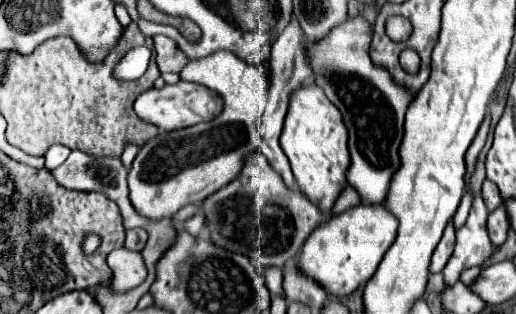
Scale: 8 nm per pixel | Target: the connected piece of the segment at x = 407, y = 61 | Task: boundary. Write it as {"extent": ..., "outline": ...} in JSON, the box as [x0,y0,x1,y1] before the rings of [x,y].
{"extent":[399,49,421,74],"outline":[[[406,49],[399,55],[402,68],[410,74],[415,74],[421,65],[419,55],[412,49]]]}

